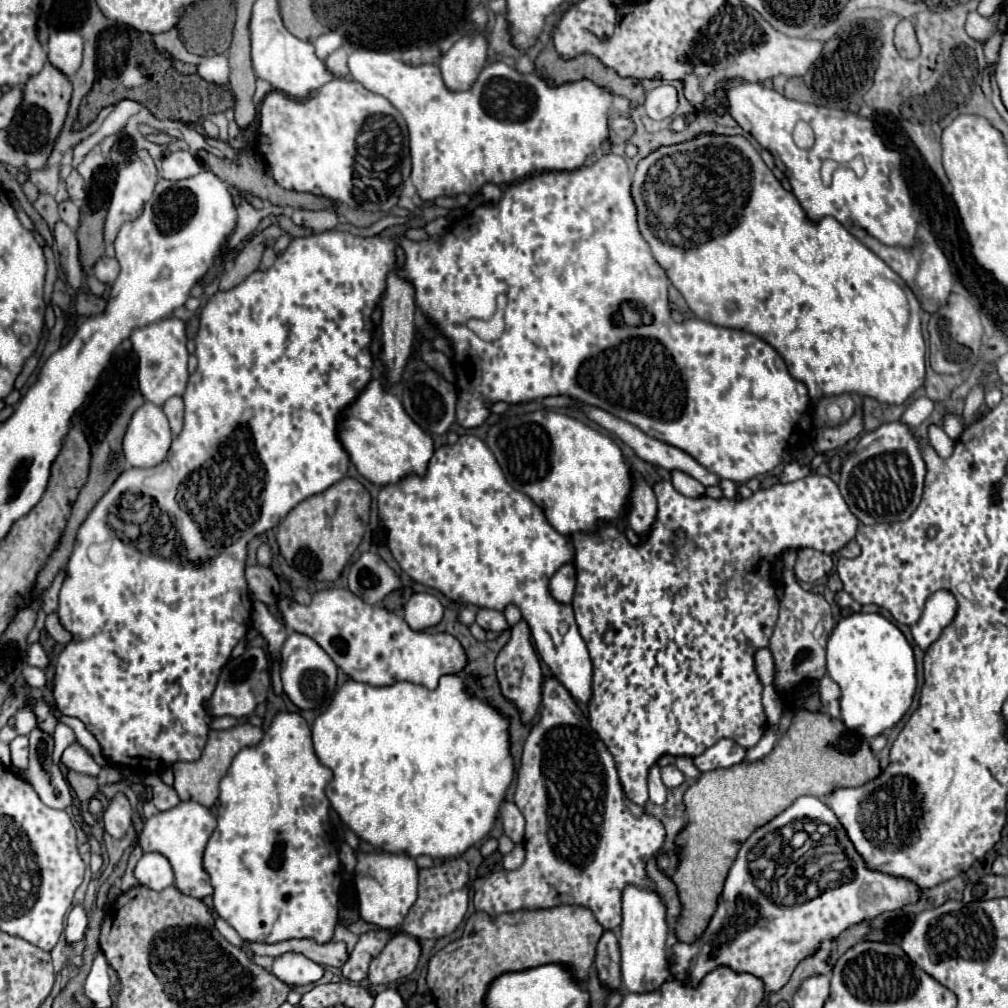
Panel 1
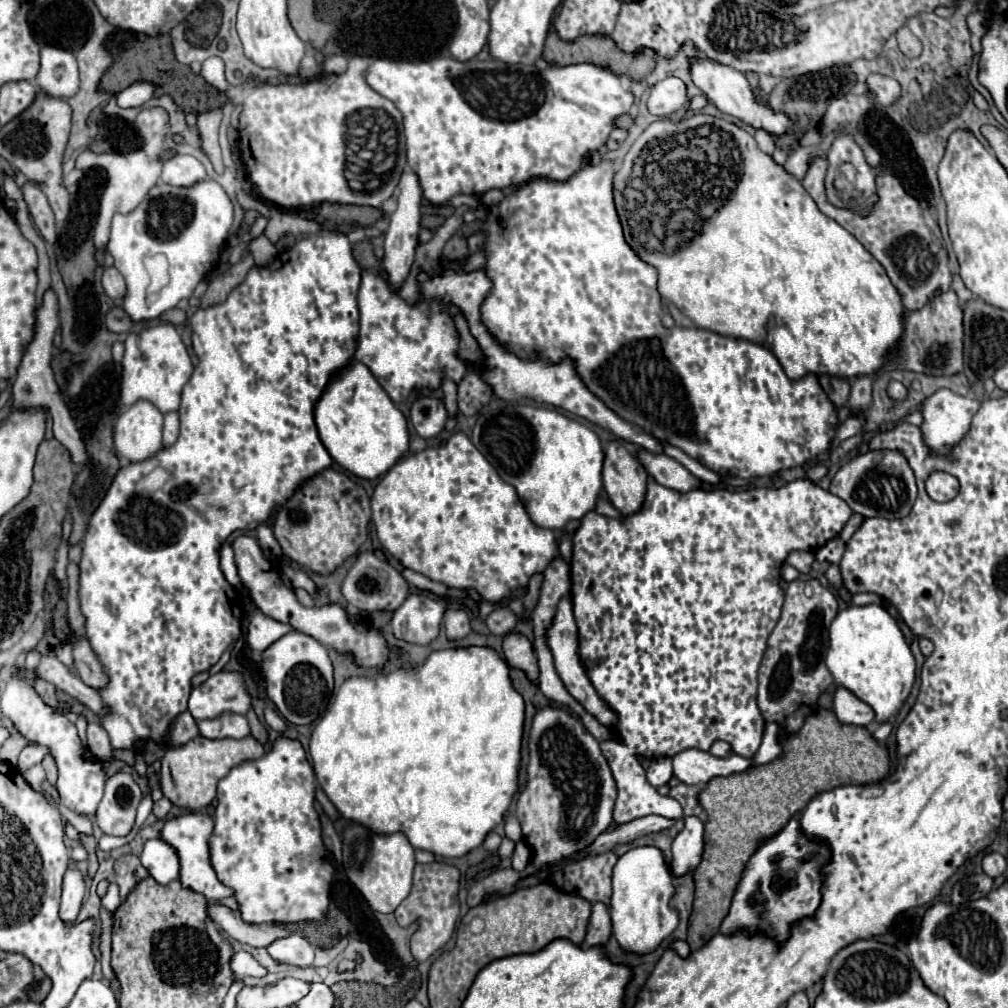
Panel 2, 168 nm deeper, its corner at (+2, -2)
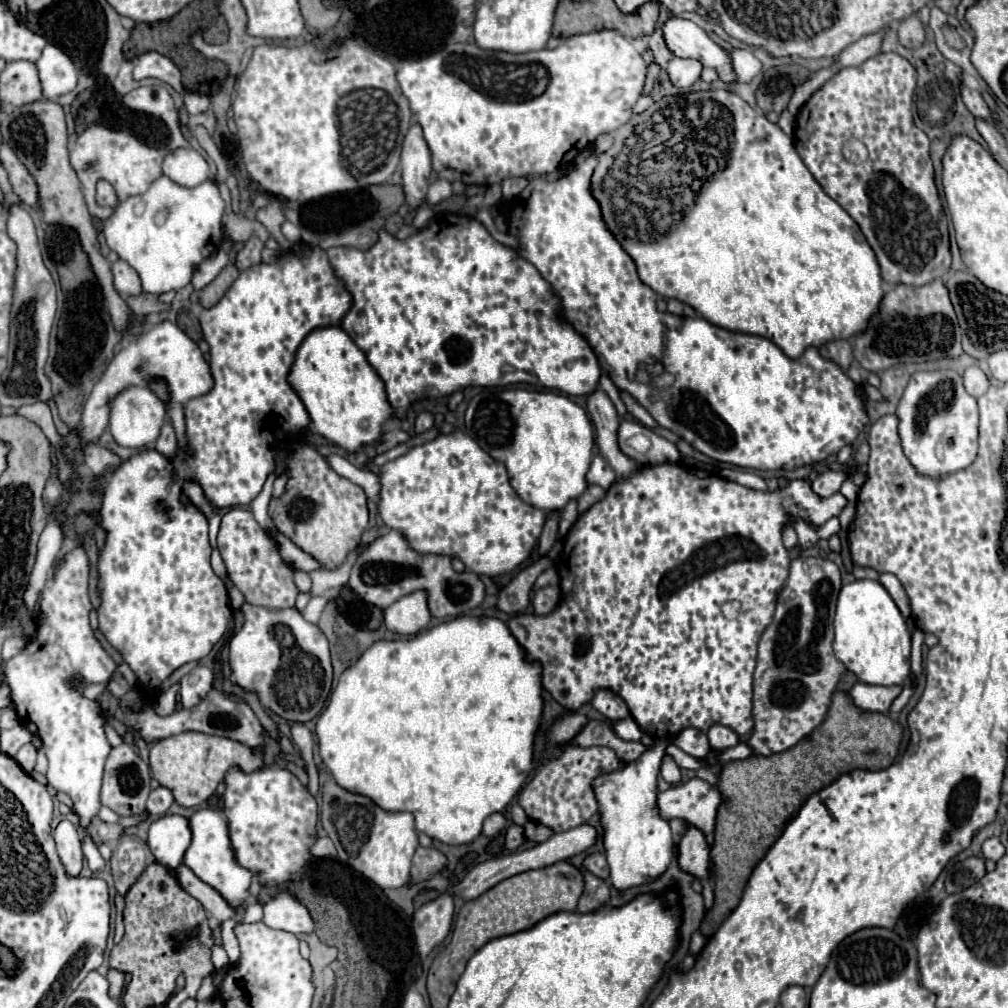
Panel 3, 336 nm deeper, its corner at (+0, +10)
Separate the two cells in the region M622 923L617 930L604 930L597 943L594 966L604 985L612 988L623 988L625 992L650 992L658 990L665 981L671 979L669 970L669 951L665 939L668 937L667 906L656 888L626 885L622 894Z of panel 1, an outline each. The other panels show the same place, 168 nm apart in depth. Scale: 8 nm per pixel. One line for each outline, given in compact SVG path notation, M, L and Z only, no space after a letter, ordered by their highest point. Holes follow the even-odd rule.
M626 885L622 894L622 923L617 928L617 938L621 956L621 980L625 992L650 992L658 990L665 981L671 979L669 970L669 951L666 950L665 939L668 937L667 906L656 888Z
M604 930L597 943L594 966L604 985L623 988L621 980L621 956L616 930Z

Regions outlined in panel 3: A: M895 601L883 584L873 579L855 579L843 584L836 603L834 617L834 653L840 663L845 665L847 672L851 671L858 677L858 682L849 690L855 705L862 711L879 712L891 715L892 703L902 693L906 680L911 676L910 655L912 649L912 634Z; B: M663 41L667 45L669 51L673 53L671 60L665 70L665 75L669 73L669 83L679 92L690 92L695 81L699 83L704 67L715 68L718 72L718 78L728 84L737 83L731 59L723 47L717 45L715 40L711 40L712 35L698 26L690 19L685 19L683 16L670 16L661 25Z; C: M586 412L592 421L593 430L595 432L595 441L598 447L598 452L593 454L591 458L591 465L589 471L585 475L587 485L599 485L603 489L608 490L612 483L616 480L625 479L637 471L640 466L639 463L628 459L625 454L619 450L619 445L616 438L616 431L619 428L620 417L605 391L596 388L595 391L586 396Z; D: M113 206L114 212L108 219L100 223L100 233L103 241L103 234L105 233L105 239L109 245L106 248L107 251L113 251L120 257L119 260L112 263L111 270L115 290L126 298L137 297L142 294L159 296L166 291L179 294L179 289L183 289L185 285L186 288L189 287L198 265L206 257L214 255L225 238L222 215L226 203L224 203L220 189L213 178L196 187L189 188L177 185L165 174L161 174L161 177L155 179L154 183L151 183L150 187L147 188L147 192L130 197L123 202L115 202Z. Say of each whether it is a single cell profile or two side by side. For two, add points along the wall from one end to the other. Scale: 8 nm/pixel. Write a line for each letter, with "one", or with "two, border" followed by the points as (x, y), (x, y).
A: two, border (858, 682), (882, 685), (903, 684)
B: two, border (674, 57), (696, 58), (704, 66)
C: two, border (597, 452), (614, 470), (616, 479)
D: two, border (119, 258), (124, 260), (138, 274), (144, 293)

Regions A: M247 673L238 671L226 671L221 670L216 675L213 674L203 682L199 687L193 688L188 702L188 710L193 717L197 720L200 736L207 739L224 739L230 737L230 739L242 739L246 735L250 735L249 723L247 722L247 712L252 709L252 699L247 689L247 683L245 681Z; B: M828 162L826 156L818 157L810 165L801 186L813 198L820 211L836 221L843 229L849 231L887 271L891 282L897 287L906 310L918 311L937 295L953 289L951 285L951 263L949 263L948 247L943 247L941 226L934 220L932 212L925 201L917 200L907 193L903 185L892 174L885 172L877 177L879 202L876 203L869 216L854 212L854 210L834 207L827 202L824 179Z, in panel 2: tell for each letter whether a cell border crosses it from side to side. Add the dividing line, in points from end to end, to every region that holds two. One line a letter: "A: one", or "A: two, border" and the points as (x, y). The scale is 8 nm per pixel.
A: two, border (244, 716), (237, 712), (228, 712), (215, 718), (197, 720)
B: one

